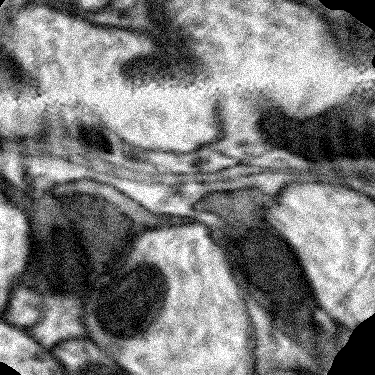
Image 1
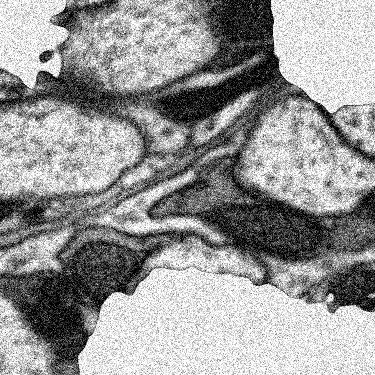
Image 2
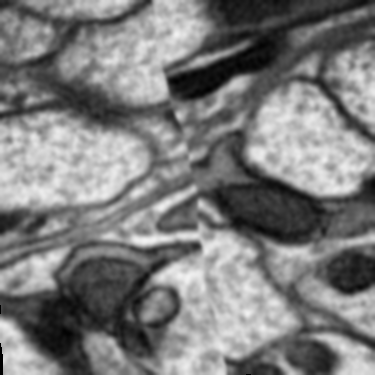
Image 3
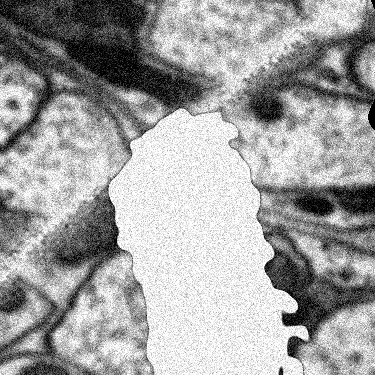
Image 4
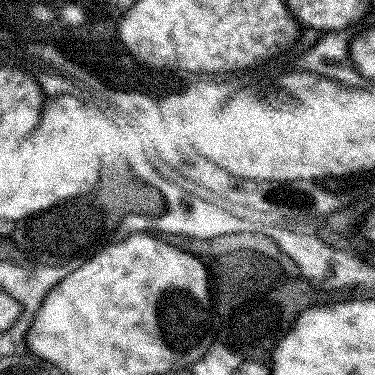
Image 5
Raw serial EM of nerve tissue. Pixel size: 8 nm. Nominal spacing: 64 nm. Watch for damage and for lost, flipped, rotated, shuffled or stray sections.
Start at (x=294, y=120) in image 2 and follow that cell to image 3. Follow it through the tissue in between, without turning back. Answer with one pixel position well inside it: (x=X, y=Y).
(x=299, y=137)

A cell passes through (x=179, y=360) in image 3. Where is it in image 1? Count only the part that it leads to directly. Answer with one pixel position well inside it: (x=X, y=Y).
(x=174, y=312)

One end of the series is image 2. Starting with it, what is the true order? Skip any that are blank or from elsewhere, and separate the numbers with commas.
2, 3, 4, 5, 1

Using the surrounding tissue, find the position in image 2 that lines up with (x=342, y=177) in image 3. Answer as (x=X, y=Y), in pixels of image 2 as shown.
(x=341, y=194)

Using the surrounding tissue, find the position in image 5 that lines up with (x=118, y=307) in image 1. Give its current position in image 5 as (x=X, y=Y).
(x=184, y=329)

